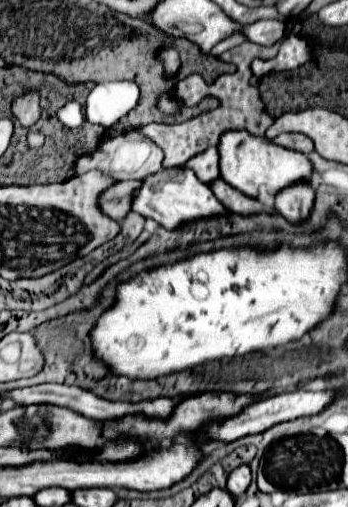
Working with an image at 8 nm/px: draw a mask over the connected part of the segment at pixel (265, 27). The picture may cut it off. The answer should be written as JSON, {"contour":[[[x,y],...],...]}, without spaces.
{"contour":[[[262,19],[262,21],[256,21],[254,25],[246,25],[246,31],[244,31],[244,35],[252,43],[258,43],[264,47],[278,43],[282,39],[282,33],[284,33],[284,23],[280,19]]]}

